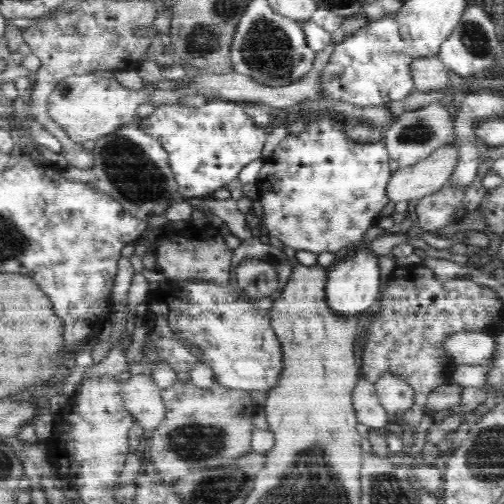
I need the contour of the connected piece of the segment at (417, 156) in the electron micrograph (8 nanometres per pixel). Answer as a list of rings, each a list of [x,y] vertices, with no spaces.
[[[438,102],[428,104],[422,108],[406,111],[402,114],[395,116],[395,120],[384,129],[383,142],[385,143],[387,152],[392,161],[396,161],[399,167],[406,168],[417,164],[420,160],[428,159],[428,156],[432,156],[432,152],[436,152],[438,148],[444,148],[444,146],[450,146],[454,143],[455,136],[455,123],[453,119],[453,110],[451,106],[442,106]]]

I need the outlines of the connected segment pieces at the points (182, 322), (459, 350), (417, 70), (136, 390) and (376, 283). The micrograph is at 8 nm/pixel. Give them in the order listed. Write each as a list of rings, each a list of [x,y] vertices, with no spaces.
[[[188,280],[182,284],[182,286],[172,286],[169,288],[166,285],[161,285],[157,291],[157,294],[152,294],[146,301],[148,308],[144,312],[144,322],[148,328],[148,334],[146,334],[146,340],[144,341],[144,352],[143,359],[146,361],[148,366],[154,368],[158,363],[164,363],[170,365],[172,369],[178,372],[189,372],[192,370],[196,362],[203,362],[214,372],[214,380],[218,381],[222,387],[228,389],[240,389],[240,390],[260,390],[269,391],[274,388],[278,377],[283,370],[283,350],[281,347],[281,342],[275,335],[274,329],[271,327],[271,318],[268,309],[258,308],[254,303],[247,302],[245,305],[241,304],[240,296],[229,284],[228,285],[217,285],[211,282],[206,282],[205,280]]]
[[[458,331],[443,340],[443,352],[455,364],[490,363],[495,348],[495,335],[490,331]]]
[[[423,57],[410,66],[416,91],[439,92],[452,86],[446,65],[437,57]]]
[[[125,375],[120,395],[126,410],[146,431],[152,431],[163,420],[166,407],[158,387],[151,375]]]
[[[362,247],[344,258],[342,262],[335,262],[328,268],[325,284],[327,307],[348,320],[354,318],[354,316],[358,317],[368,309],[375,309],[380,301],[381,284],[378,257],[373,252]]]

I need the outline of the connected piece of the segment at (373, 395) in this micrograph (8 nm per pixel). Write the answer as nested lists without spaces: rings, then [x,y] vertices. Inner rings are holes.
[[[360,376],[357,380],[352,394],[352,404],[356,409],[359,424],[376,429],[382,428],[390,422],[386,409],[380,404],[375,385],[364,376]]]

